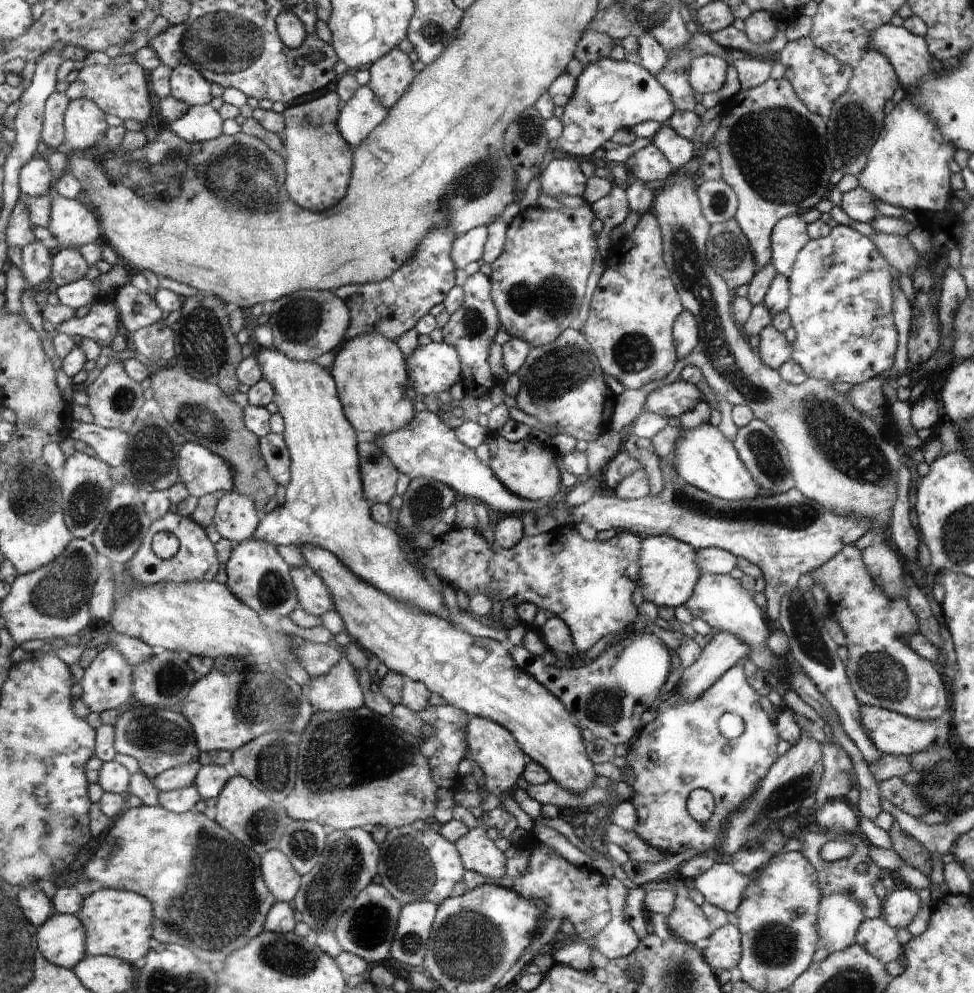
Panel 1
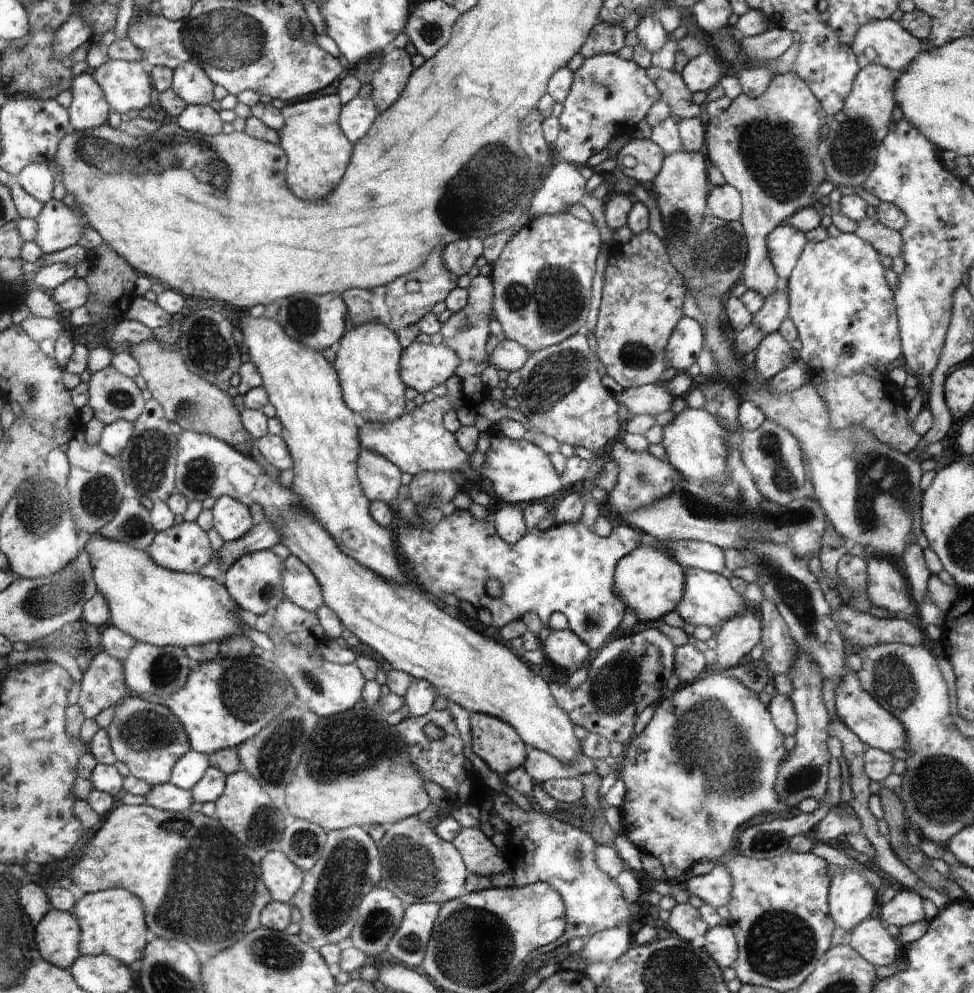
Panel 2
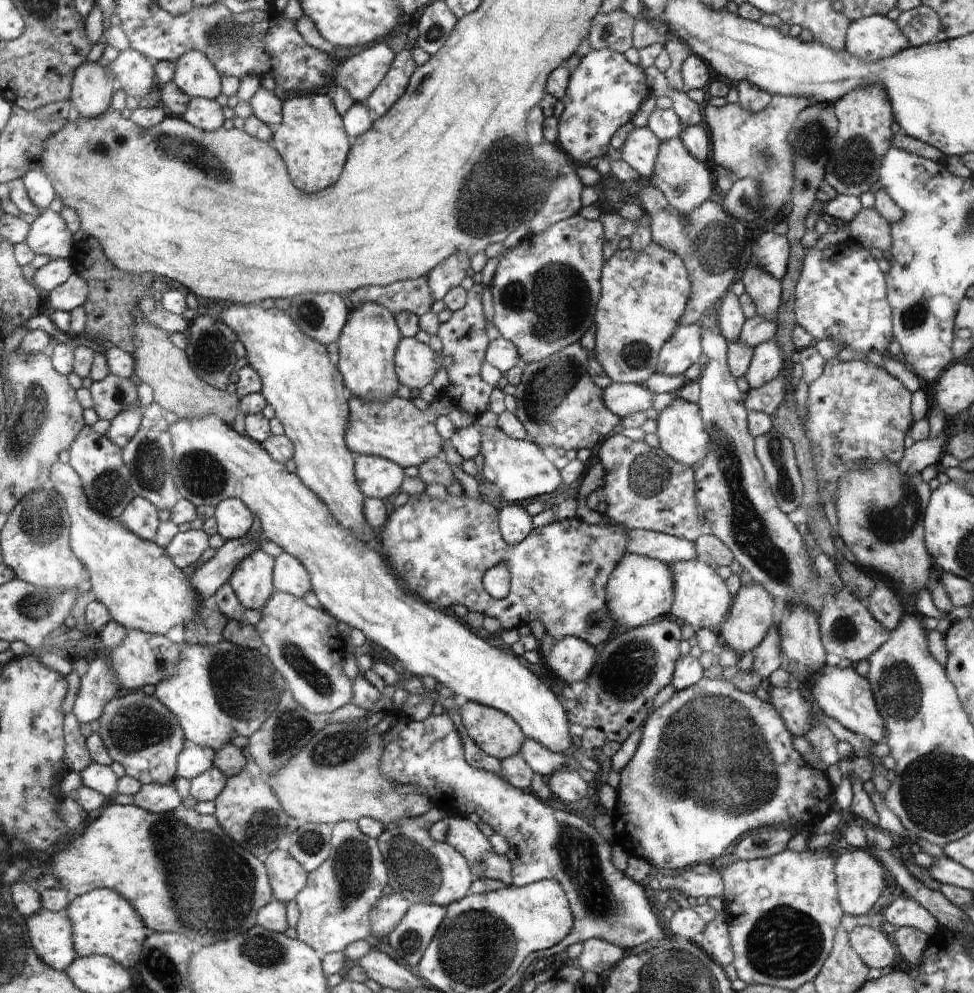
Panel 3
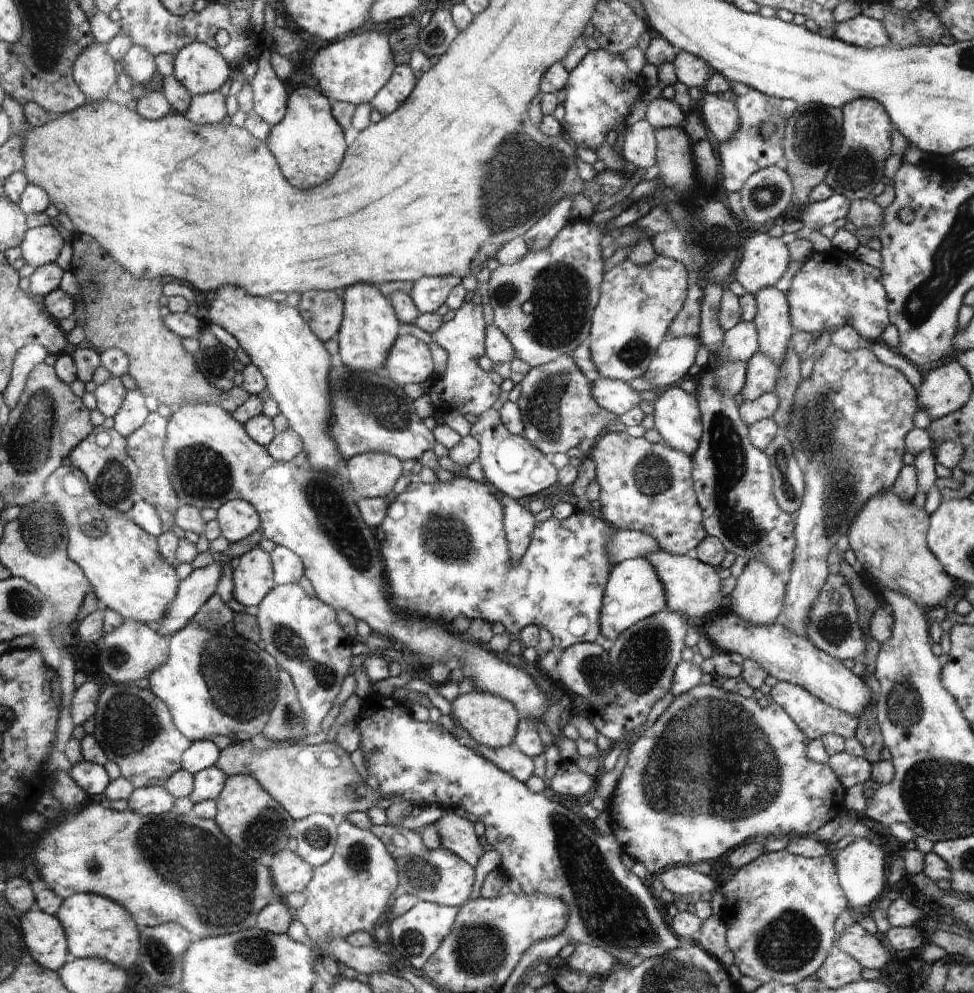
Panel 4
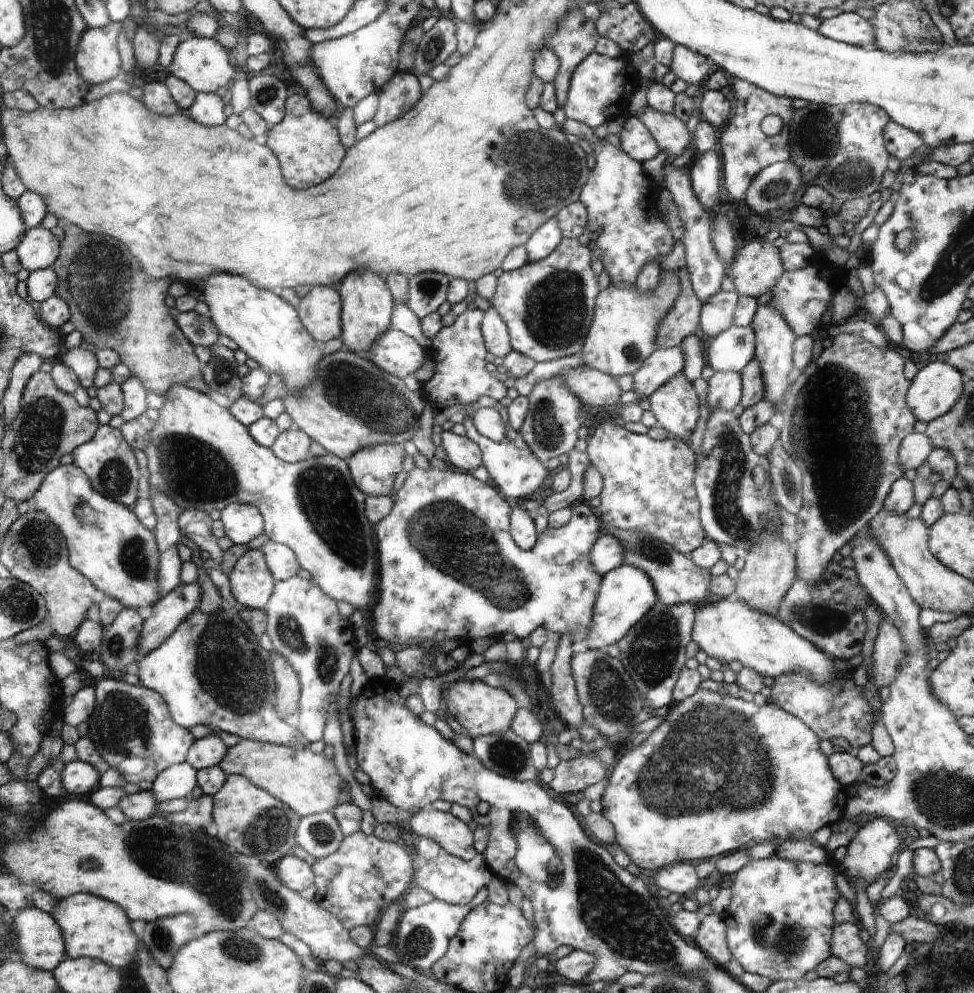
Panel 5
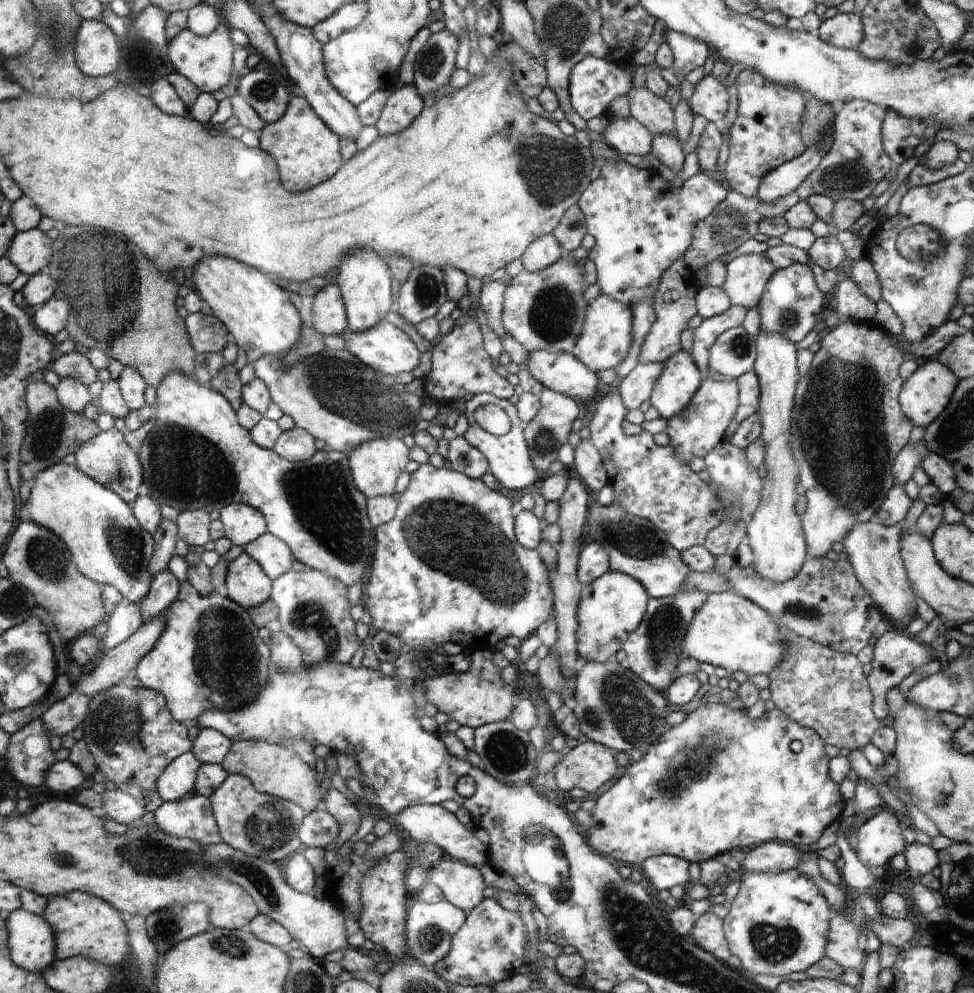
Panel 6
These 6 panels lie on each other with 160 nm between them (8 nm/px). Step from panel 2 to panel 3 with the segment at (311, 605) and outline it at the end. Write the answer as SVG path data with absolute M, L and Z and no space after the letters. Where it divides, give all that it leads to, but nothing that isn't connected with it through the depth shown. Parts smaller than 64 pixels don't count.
M283 551L275 558L274 585L276 591L303 598L311 590L310 573L295 556Z

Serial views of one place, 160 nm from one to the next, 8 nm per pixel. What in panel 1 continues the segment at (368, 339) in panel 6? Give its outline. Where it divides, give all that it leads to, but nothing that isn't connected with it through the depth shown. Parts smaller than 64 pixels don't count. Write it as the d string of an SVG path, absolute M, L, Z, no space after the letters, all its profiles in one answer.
M444 341L418 345L407 360L414 390L420 396L436 396L462 379L458 350Z

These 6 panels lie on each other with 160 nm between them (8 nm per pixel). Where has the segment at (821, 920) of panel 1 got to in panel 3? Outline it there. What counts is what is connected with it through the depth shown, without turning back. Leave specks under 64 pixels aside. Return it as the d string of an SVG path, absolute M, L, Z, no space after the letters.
M847 850L837 858L839 903L848 914L866 914L884 890L884 870L868 850Z

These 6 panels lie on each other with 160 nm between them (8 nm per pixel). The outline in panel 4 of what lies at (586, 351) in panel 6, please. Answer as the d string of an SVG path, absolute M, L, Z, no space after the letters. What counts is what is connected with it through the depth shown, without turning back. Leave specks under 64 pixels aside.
M656 255L647 265L638 266L625 259L604 275L603 292L592 319L591 340L588 344L592 360L602 377L620 379L625 383L643 377L650 368L664 336L668 334L670 323L682 308L686 296L686 270L680 261L672 257Z

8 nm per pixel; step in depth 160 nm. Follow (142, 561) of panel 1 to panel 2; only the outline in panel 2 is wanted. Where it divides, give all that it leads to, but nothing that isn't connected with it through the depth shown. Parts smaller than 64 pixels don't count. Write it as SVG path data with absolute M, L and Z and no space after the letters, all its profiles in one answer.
M196 522L174 524L170 530L158 534L146 552L168 570L198 574L199 569L215 558L208 534Z

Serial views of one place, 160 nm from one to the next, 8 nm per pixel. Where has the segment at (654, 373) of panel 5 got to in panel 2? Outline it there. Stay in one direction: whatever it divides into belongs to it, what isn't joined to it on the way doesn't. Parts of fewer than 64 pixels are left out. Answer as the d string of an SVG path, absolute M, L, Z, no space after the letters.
M684 316L684 320L680 320L680 324L676 324L675 328L676 336L672 336L672 344L667 344L667 368L688 370L688 366L696 362L705 344L702 342L704 340L702 328L694 318L688 316Z

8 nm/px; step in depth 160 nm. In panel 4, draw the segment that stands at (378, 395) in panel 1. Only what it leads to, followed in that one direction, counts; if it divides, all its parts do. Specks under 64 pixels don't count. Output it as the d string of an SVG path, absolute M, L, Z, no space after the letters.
M358 283L345 288L344 322L338 332L339 356L352 371L383 372L390 350L398 338L398 320L404 324L414 324L420 314L408 293L396 291L389 299L392 306L378 292L378 287L370 283Z

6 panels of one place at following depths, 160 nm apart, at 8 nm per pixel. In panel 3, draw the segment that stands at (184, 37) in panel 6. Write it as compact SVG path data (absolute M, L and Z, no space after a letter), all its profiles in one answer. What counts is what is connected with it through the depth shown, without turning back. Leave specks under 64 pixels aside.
M198 49L184 51L177 61L176 84L191 98L216 98L220 94L220 75L215 64Z

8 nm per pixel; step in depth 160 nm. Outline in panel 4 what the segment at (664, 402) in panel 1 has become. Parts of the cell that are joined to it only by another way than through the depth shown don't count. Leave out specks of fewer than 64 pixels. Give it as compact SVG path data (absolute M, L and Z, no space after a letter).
M602 377L593 383L595 384L594 398L598 404L616 416L624 414L641 402L638 393L623 380Z

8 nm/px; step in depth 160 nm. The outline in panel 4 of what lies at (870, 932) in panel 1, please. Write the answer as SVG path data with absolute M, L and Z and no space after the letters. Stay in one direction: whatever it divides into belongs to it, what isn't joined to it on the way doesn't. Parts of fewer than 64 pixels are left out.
M859 921L854 922L840 935L837 947L854 957L864 968L881 969L888 962L888 952L884 950L884 946L873 934L868 934Z

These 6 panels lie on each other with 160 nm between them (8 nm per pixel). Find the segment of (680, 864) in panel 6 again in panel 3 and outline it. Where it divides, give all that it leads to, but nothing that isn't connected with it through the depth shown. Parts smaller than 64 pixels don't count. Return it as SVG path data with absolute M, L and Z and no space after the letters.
M692 868L678 872L676 876L664 875L660 871L653 874L660 883L660 890L668 889L678 892L687 898L716 898L724 895L723 877L710 871L698 874Z

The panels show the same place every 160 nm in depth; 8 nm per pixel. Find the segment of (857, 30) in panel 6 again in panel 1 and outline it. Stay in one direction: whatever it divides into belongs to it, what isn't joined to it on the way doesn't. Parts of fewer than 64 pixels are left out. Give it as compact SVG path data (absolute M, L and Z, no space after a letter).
M886 23L872 32L867 50L882 53L896 67L903 89L916 87L930 74L932 55L925 37Z

